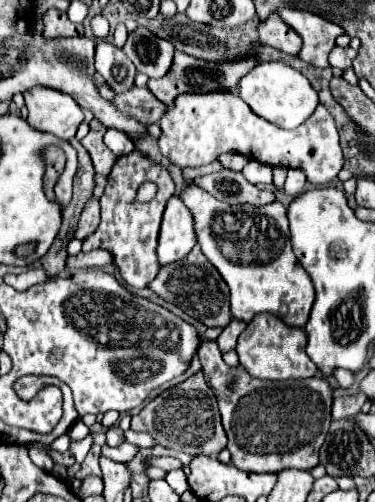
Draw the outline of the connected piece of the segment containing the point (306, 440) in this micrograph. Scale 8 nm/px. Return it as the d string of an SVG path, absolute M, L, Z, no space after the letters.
M203 341L197 357L203 365L205 379L219 401L219 411L223 417L223 427L229 437L227 449L231 451L231 463L239 467L241 471L251 473L279 473L283 469L295 467L295 469L313 469L319 463L319 449L325 443L329 425L331 425L331 399L333 389L329 383L321 377L311 379L299 379L299 381L261 381L253 379L245 367L229 367L215 341Z

